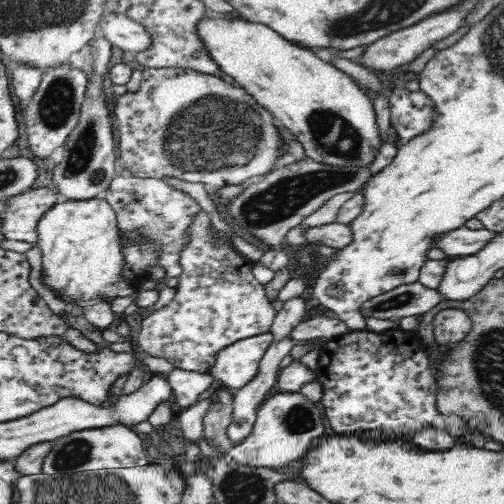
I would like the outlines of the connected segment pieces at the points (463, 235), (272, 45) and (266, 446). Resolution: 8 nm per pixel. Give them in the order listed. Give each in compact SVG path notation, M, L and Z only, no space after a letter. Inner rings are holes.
M461 226L456 230L436 235L433 246L443 250L448 259L468 257L482 250L494 235L494 232L486 228L470 230Z
M204 16L196 22L196 31L220 70L232 76L237 86L246 89L260 106L273 114L277 123L295 136L309 160L330 166L368 166L380 154L380 131L372 99L349 74L322 61L309 48L299 47L257 22Z
M286 392L269 396L257 409L252 432L238 443L228 455L243 465L290 468L302 460L315 442L324 435L323 410L319 403L305 398L300 392Z

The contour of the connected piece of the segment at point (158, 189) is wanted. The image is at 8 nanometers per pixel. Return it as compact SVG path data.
M126 168L120 174L115 174L102 198L112 205L117 216L117 226L126 233L126 237L150 237L158 245L160 257L157 265L166 269L168 278L182 274L180 252L190 242L190 224L202 211L194 198L170 186L166 180L134 177Z

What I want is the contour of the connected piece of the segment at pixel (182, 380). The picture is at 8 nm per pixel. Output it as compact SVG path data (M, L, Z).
M176 368L164 376L174 393L171 402L176 413L198 402L200 395L210 388L213 380L209 372L202 374Z

